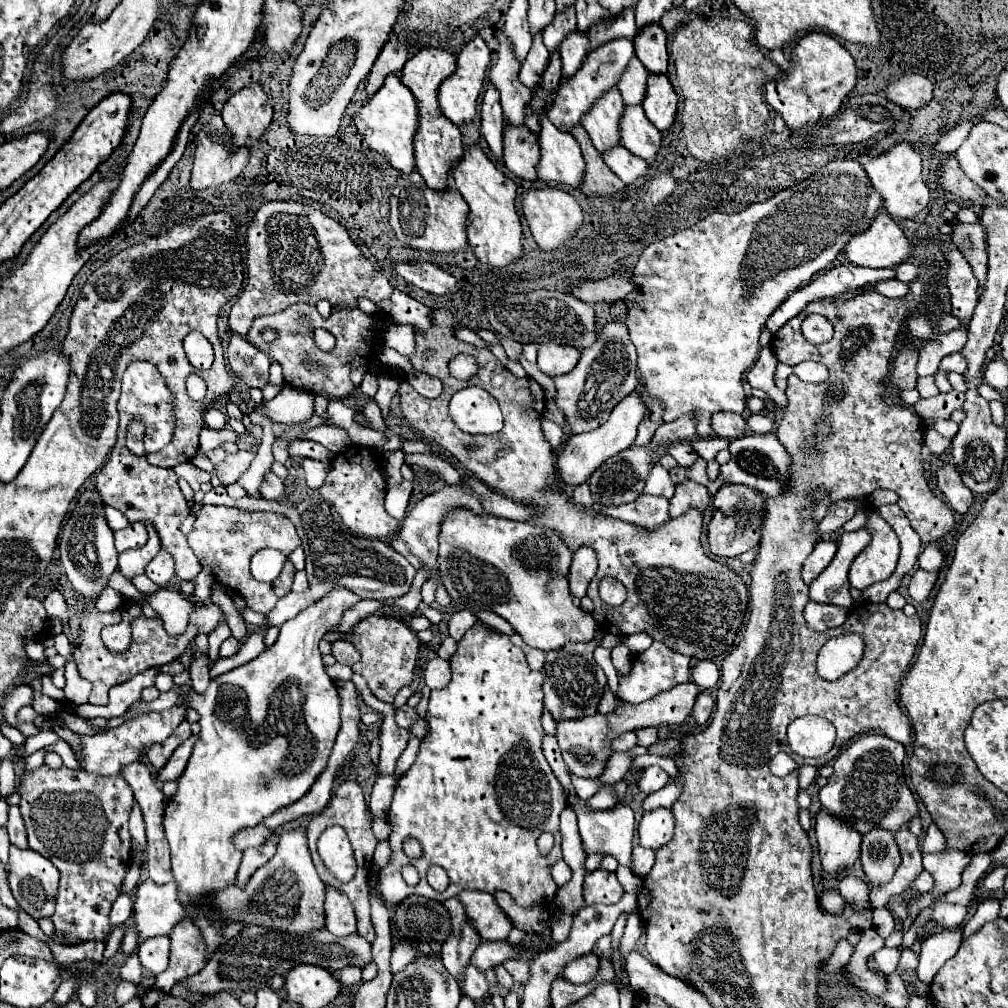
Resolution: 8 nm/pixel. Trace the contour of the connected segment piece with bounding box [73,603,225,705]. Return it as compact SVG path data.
M89 603L85 609L83 609L83 615L81 615L81 629L79 629L79 645L75 647L73 651L73 661L77 663L77 669L79 669L79 675L83 679L87 679L93 689L91 689L91 695L89 695L89 703L91 705L107 705L109 697L109 689L113 685L119 685L127 679L131 679L133 675L145 671L145 669L151 669L151 667L163 667L175 659L181 657L181 653L185 651L185 645L189 643L189 639L195 635L197 631L197 623L201 621L201 633L211 633L221 621L225 621L225 613L217 607L217 605L203 605L203 607L197 607L191 617L189 617L189 625L187 625L187 631L177 635L177 637L171 637L167 635L167 631L163 629L163 621L159 617L153 617L153 619L147 619L145 615L139 615L133 623L131 623L131 645L121 651L121 653L111 653L103 641L101 641L101 629L107 627L107 625L115 625L121 621L121 611L115 609L111 613L103 613L103 611L97 611L95 609L95 603Z

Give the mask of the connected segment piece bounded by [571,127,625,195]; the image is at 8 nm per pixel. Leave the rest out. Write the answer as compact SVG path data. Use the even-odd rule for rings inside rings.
M575 127L571 133L579 141L581 153L585 159L585 175L583 175L579 189L585 195L613 195L613 193L623 191L625 183L617 179L617 175L605 165L603 157L593 147L587 131L583 127Z

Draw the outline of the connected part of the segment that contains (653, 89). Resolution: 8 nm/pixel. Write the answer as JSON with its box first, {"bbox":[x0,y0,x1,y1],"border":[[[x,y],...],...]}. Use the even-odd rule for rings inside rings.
{"bbox":[641,73,677,131],"border":[[[649,73],[647,91],[645,91],[645,99],[641,105],[643,105],[649,121],[659,131],[665,131],[673,125],[675,111],[677,111],[677,95],[665,75]]]}

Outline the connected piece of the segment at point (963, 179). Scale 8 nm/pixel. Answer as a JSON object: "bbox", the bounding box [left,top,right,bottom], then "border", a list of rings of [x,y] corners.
{"bbox":[939,153,985,201],"border":[[[955,153],[949,155],[949,159],[943,163],[941,167],[941,177],[939,183],[945,191],[953,193],[955,197],[963,199],[963,201],[981,201],[985,197],[985,191],[981,191],[981,187],[977,187],[963,171],[961,165],[957,163]]]}

